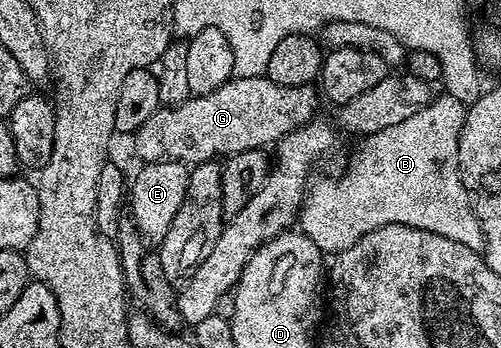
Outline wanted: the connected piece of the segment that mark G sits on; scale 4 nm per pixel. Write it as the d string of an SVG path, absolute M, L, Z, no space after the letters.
M268 75L264 77L238 77L234 76L223 87L216 89L211 95L203 97L190 96L189 100L181 102L178 105L162 107L155 111L155 115L151 115L151 119L147 119L147 123L143 123L143 127L139 127L136 133L132 134L133 149L142 158L142 162L154 165L155 163L163 163L164 161L183 161L186 165L192 167L201 165L205 161L217 161L218 159L228 159L234 157L237 153L243 151L251 151L252 149L268 150L270 147L276 146L277 142L282 141L287 135L291 135L293 131L307 124L308 121L314 120L318 116L317 113L317 97L319 101L319 93L313 85L280 85L272 81Z

